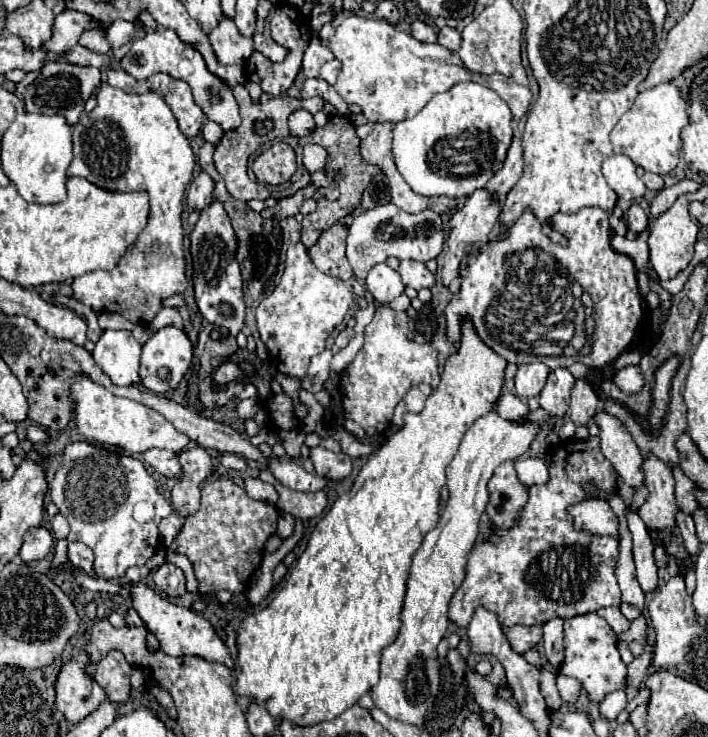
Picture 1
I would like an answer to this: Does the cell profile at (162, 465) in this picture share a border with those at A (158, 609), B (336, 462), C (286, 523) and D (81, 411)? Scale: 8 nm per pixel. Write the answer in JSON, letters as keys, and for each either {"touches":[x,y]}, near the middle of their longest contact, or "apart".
{"A":"apart","B":"apart","C":"apart","D":{"touches":[160,448]}}

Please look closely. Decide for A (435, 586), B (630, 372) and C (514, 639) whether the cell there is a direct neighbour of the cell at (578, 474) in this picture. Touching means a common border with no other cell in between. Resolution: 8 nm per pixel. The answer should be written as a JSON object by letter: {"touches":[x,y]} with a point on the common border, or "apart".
{"A":{"touches":[458,586]},"B":"apart","C":{"touches":[523,624]}}

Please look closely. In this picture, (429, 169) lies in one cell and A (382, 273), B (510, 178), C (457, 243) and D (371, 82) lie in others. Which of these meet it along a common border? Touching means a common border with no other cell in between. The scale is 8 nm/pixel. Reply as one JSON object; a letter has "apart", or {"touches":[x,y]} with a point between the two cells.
{"A":"apart","B":{"touches":[503,161]},"C":{"touches":[476,189]},"D":{"touches":[460,82]}}

